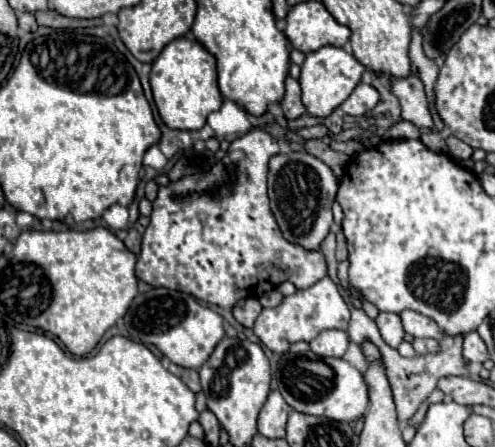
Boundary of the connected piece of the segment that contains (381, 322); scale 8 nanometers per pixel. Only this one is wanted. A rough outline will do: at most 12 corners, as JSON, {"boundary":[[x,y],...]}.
{"boundary":[[380,312],[376,316],[384,342],[398,348],[404,328],[398,314]]}

